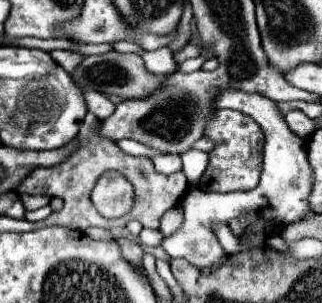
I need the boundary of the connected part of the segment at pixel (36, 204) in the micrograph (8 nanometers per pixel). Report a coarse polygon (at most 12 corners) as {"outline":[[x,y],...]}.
{"outline":[[20,195],[26,211],[48,205],[48,195]]}

